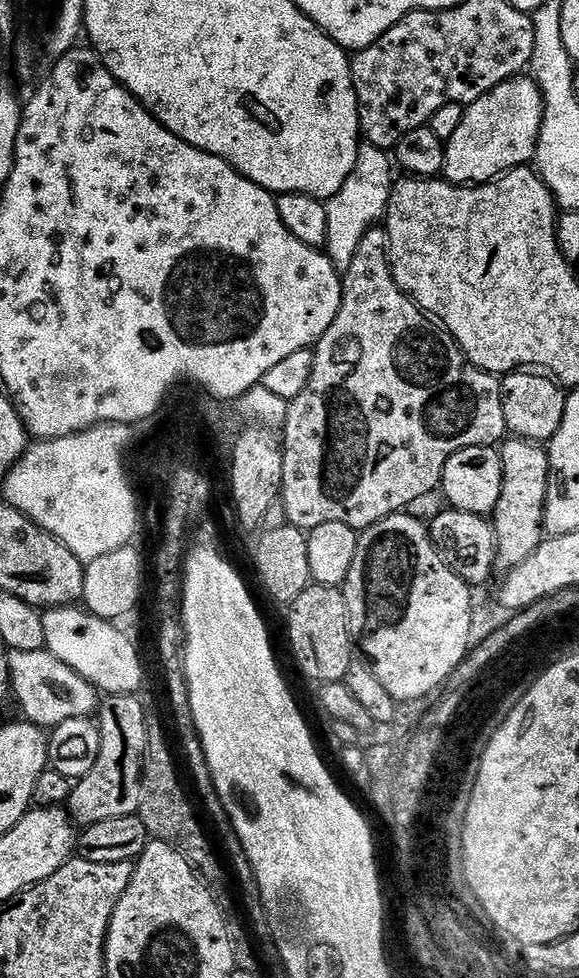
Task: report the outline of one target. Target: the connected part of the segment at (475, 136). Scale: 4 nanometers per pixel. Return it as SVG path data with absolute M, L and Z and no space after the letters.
M521 74L478 102L463 109L464 117L456 124L444 146L443 179L453 186L483 186L499 180L505 172L527 165L536 155L540 119L544 116L544 98L535 79Z

